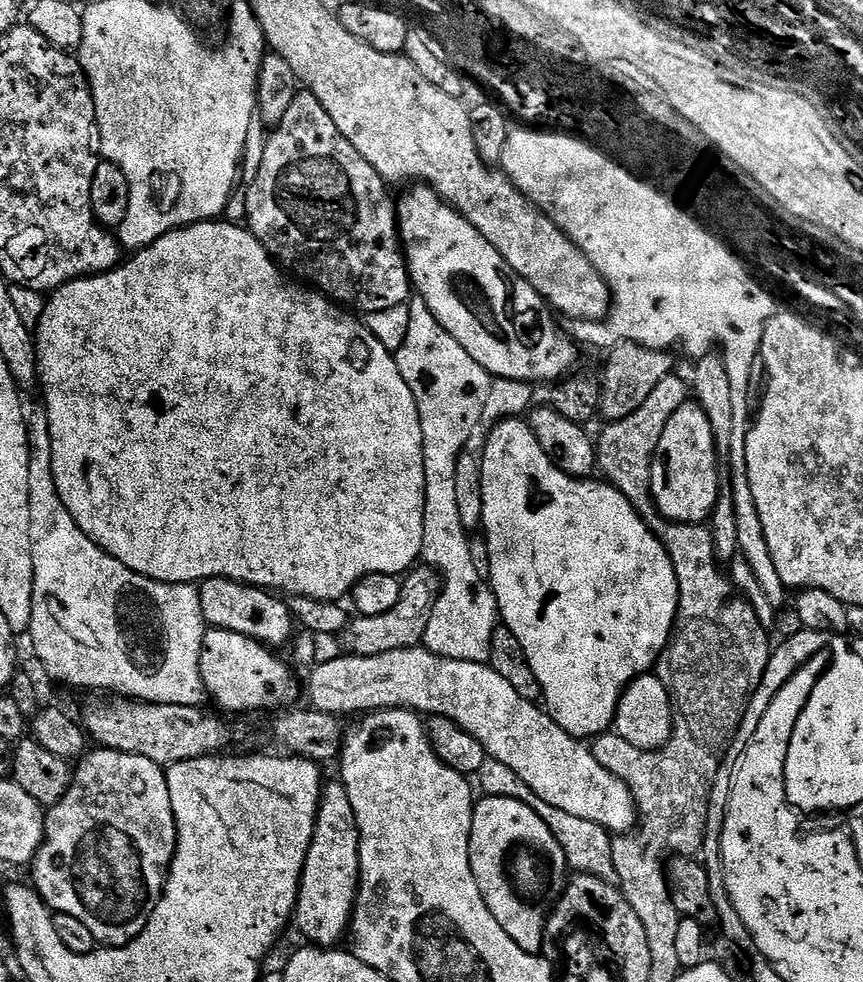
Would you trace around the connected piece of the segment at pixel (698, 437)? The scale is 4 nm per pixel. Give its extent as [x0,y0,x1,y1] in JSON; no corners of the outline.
[652,400,722,524]

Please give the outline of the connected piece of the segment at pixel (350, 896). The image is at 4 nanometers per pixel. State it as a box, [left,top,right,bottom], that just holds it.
[294,779,360,949]

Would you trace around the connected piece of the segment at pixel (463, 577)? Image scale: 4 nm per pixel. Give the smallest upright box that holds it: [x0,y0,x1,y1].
[422,529,500,664]

